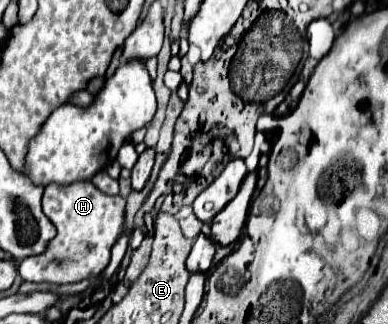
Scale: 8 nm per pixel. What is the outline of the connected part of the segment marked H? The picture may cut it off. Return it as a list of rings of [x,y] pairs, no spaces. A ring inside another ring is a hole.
[[[91,181],[73,183],[73,187],[49,185],[43,193],[43,211],[57,227],[57,235],[39,255],[25,257],[19,263],[23,281],[33,283],[79,283],[97,277],[111,259],[111,249],[125,229],[125,199],[99,191]]]

